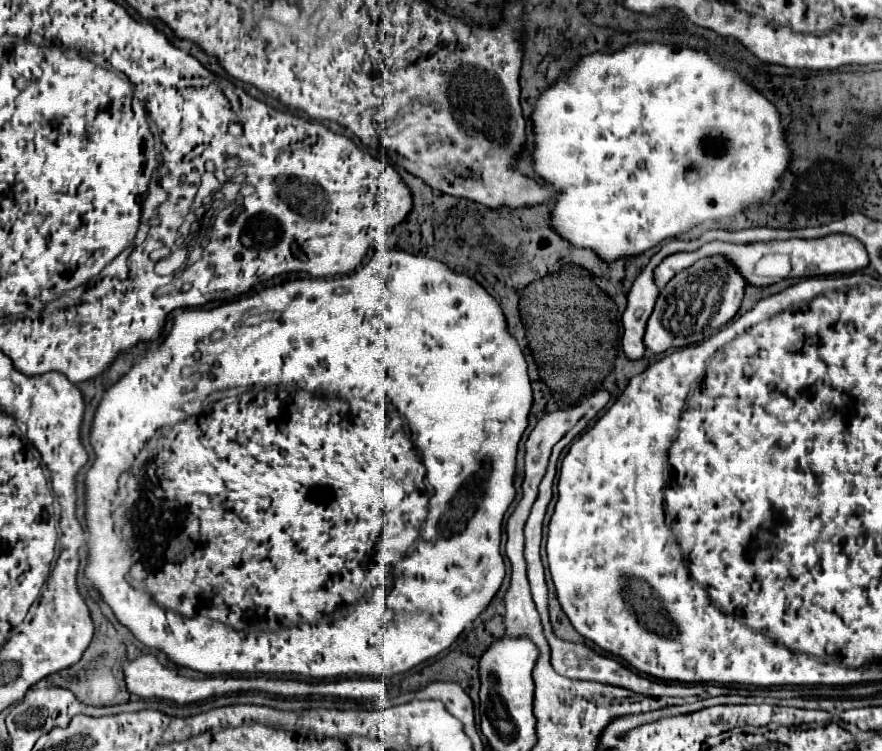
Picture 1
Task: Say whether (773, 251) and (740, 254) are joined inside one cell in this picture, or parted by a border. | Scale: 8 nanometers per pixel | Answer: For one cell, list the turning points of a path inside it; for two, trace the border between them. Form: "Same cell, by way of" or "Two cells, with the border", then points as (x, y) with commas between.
Same cell, by way of (758, 251)

